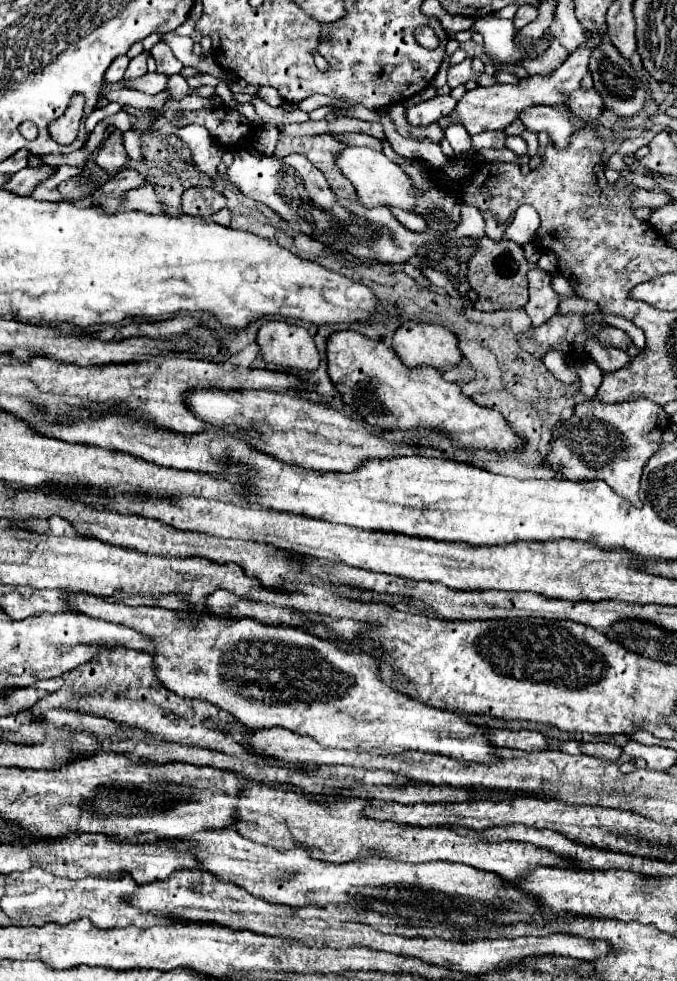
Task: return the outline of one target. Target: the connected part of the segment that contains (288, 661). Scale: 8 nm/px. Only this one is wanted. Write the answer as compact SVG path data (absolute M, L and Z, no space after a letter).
M68 594L66 604L70 612L86 614L90 618L100 618L106 622L116 622L130 626L154 642L154 670L158 682L180 698L196 698L220 706L230 712L238 722L248 728L286 728L300 736L310 736L326 748L380 748L390 754L400 754L406 750L432 752L450 756L454 760L470 762L490 762L494 748L488 746L484 730L474 726L462 714L448 710L430 708L418 702L378 678L378 660L360 654L358 650L342 650L330 640L318 640L298 628L288 626L266 626L254 620L218 620L204 618L194 620L190 614L180 614L166 608L150 606L126 606L118 602L106 602L90 594Z

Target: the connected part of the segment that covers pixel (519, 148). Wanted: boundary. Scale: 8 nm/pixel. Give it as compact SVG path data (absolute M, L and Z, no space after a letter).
M519 135L508 136L505 147L520 156L526 155L528 151L526 142Z

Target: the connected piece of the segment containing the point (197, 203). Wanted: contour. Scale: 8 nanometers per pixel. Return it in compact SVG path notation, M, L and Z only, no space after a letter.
M188 188L182 194L182 212L190 216L208 218L226 208L226 198L216 188Z

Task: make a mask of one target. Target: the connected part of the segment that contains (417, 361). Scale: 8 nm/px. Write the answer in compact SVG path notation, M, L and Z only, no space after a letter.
M410 322L394 334L392 342L398 358L408 368L432 366L446 372L462 360L458 338L448 328L436 324Z

